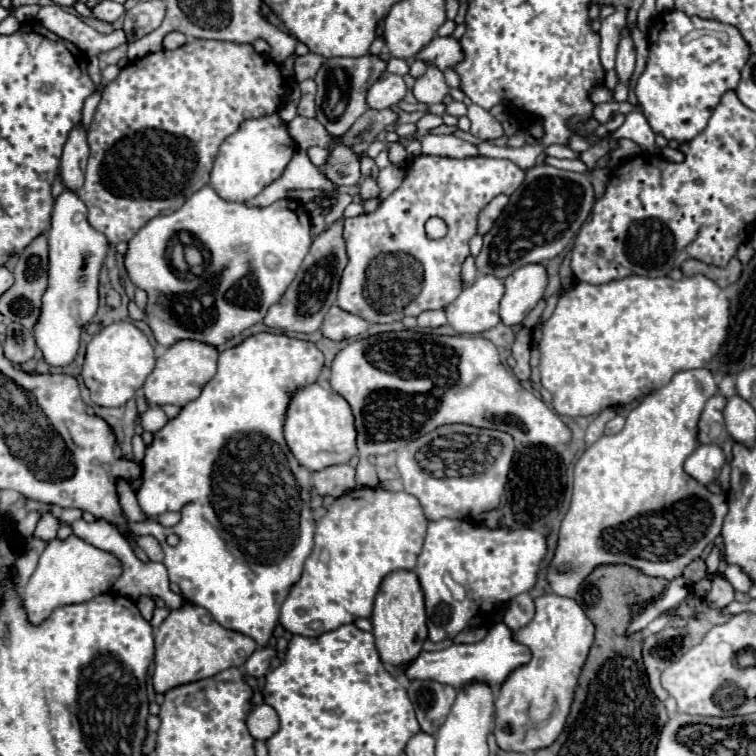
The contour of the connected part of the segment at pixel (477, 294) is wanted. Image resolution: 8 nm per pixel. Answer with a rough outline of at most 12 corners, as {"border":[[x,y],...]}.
{"border":[[480,274],[444,308],[458,334],[500,324],[502,280]]}

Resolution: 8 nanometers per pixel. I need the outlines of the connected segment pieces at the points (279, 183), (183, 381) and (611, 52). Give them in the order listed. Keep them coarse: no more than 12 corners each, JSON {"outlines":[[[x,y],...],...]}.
{"outlines":[[[298,150],[284,174],[246,206],[270,206],[296,188],[334,184]],[[180,340],[142,390],[148,406],[186,406],[216,374],[218,350]],[[616,10],[602,20],[600,60],[606,70],[614,68],[620,32],[626,12]]]}

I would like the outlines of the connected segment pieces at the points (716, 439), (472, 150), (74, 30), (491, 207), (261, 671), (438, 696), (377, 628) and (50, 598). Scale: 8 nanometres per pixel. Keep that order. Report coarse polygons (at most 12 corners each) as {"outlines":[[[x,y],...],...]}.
{"outlines":[[[722,394],[712,396],[700,418],[700,442],[726,440]],[[428,134],[422,154],[470,158],[478,148],[456,136]],[[58,4],[36,16],[86,56],[126,44],[122,30],[100,34]],[[504,194],[478,214],[478,232],[486,234],[508,204]],[[274,648],[258,650],[244,662],[244,672],[260,680],[270,670]],[[412,680],[408,698],[420,728],[436,734],[456,690],[434,680]],[[414,572],[384,578],[372,614],[380,660],[404,672],[428,638]],[[74,534],[48,542],[22,592],[38,626],[120,578],[116,556]]]}

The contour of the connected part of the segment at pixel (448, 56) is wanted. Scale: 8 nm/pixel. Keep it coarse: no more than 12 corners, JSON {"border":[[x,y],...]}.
{"border":[[436,36],[414,58],[438,70],[462,60],[458,40]]}

